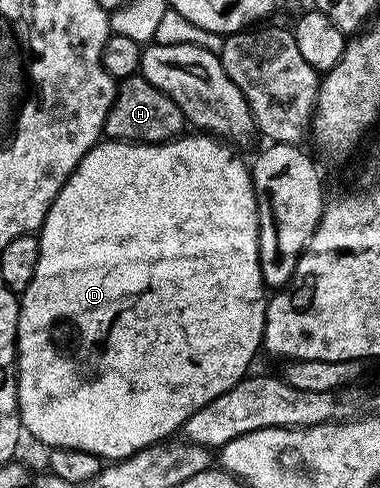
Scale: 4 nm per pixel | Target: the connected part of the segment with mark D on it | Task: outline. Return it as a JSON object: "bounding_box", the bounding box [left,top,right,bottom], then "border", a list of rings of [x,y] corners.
{"bounding_box":[17,134,269,462],"border":[[[184,134],[175,140],[167,140],[163,144],[132,144],[125,140],[104,139],[95,144],[81,158],[81,162],[73,170],[71,177],[61,186],[55,201],[49,206],[49,210],[43,219],[43,226],[37,233],[39,242],[39,257],[37,258],[37,270],[33,270],[33,282],[21,293],[19,301],[19,338],[17,341],[17,375],[19,378],[19,418],[22,427],[35,440],[47,444],[48,449],[72,448],[73,450],[85,450],[89,454],[98,456],[100,461],[114,462],[124,460],[141,450],[152,447],[160,442],[166,441],[182,429],[183,423],[201,406],[213,402],[213,398],[221,398],[225,390],[237,386],[237,382],[244,379],[252,371],[251,363],[255,355],[263,348],[263,328],[267,325],[267,302],[269,299],[268,289],[263,283],[261,266],[259,265],[259,207],[251,181],[251,169],[248,161],[243,161],[234,152],[232,145],[222,138],[216,138],[210,134]]]}

